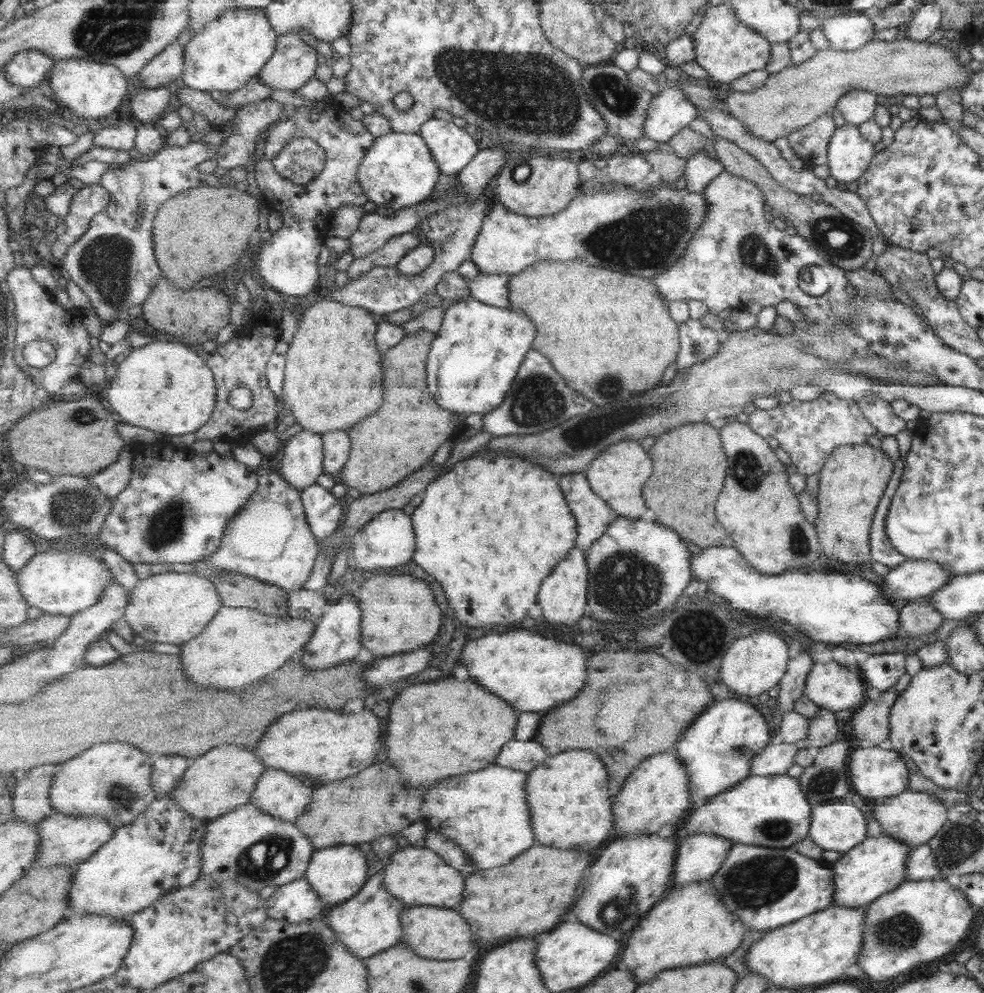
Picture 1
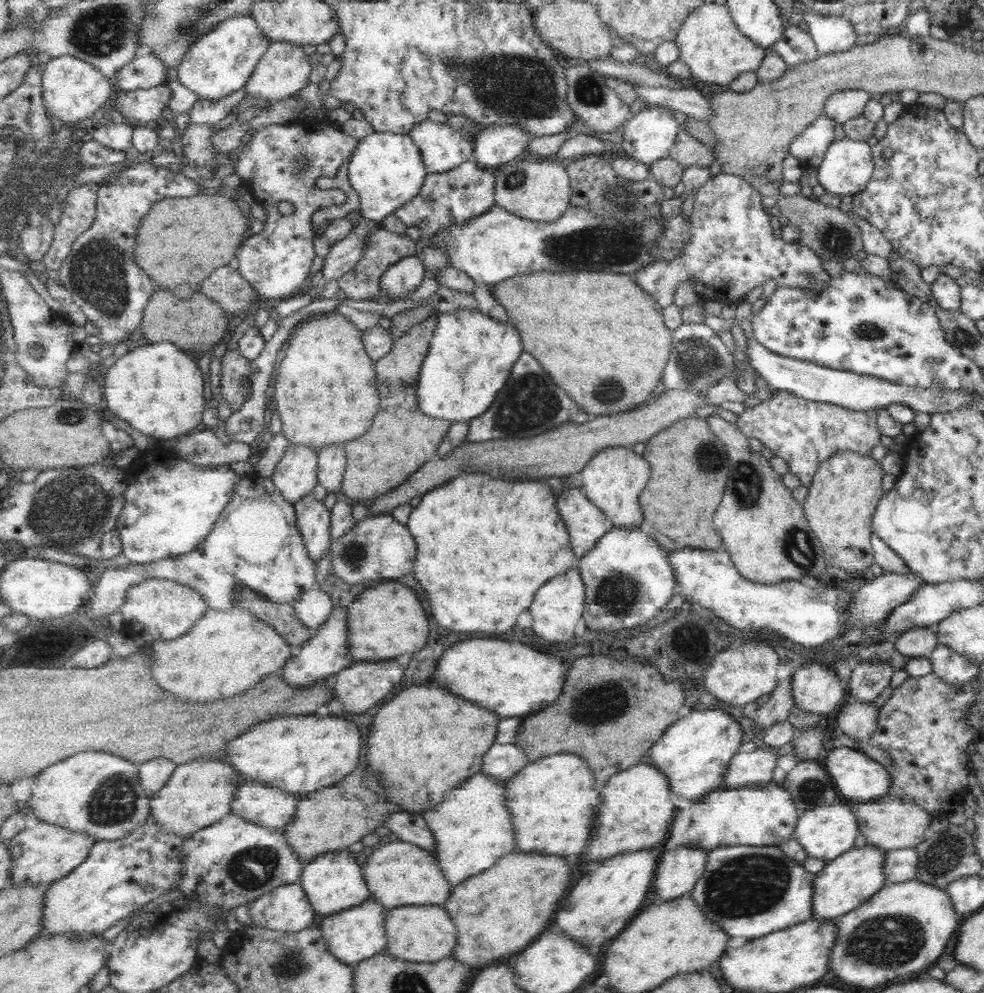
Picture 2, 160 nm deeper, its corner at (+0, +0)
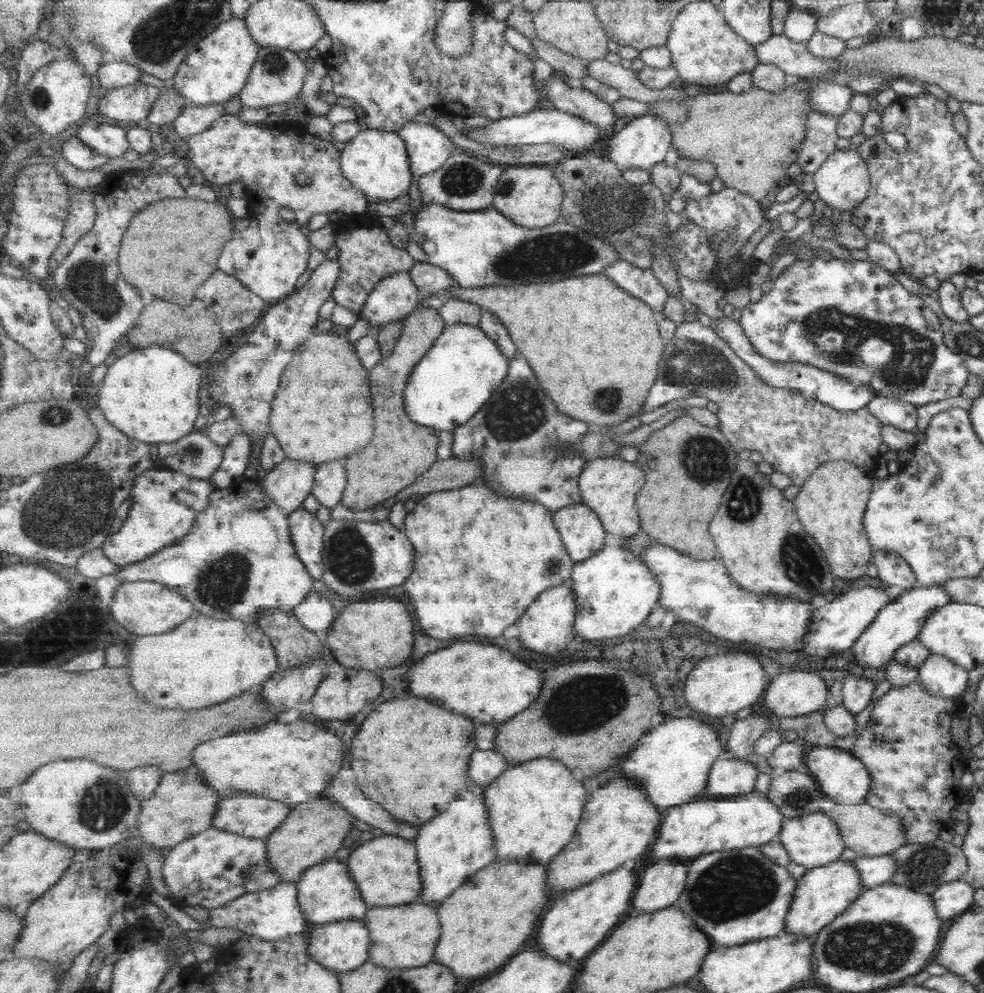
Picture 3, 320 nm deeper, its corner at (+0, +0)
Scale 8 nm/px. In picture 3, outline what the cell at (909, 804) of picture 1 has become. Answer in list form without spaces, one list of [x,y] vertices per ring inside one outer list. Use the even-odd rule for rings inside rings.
[[[866,803],[836,804],[828,811],[823,812],[834,819],[844,848],[850,848],[857,857],[875,857],[887,855],[905,844],[905,833],[898,816],[877,810]]]

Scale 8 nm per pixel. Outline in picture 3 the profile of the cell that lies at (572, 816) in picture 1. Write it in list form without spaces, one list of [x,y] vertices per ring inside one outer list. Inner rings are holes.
[[[539,758],[509,767],[499,779],[485,787],[485,802],[489,820],[496,837],[497,861],[548,866],[576,837],[577,827],[583,816],[585,805],[590,799],[582,780],[558,759]]]

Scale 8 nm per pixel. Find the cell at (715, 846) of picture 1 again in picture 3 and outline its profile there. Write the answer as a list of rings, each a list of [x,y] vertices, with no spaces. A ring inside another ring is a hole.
[[[662,859],[646,868],[632,898],[631,914],[655,912],[677,904],[688,882],[691,862]]]

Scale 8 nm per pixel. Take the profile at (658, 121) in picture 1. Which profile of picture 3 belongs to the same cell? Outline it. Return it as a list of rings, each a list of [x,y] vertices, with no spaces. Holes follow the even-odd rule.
[[[648,114],[628,119],[623,125],[611,131],[608,137],[609,158],[617,163],[622,172],[629,168],[650,169],[658,162],[663,162],[673,148],[673,133],[670,123],[663,118]]]

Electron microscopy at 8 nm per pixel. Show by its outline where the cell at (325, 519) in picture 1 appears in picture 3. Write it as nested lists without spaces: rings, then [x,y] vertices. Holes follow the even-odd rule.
[[[303,506],[289,515],[289,522],[297,554],[308,567],[309,574],[312,574],[314,579],[322,580],[325,572],[323,552],[326,525],[321,524],[317,516]]]

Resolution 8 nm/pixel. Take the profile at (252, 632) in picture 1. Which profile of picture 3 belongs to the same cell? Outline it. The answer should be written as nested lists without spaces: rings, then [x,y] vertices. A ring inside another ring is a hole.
[[[197,611],[183,625],[176,626],[171,632],[132,638],[137,638],[135,644],[131,644],[128,650],[133,686],[137,686],[139,694],[149,704],[155,704],[161,708],[202,709],[218,705],[241,693],[262,687],[264,682],[280,669],[276,647],[257,622],[243,622],[237,619],[221,620]]]

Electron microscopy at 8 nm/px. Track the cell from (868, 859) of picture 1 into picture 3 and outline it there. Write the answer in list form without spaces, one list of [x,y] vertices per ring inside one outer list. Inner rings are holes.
[[[839,859],[806,872],[796,880],[795,894],[791,909],[788,910],[787,922],[783,932],[787,934],[800,934],[801,936],[813,936],[833,917],[843,912],[857,898],[863,890],[857,867],[853,867],[853,861],[843,862]]]

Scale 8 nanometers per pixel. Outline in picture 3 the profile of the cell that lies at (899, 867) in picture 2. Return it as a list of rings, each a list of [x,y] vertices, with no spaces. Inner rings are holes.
[[[887,855],[875,857],[856,857],[853,867],[859,871],[860,881],[863,889],[888,882],[895,872],[895,859]]]

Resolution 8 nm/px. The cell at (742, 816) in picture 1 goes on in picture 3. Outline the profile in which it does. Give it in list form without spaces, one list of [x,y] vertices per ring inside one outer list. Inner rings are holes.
[[[755,792],[743,795],[734,795],[729,798],[711,799],[702,797],[694,802],[674,806],[664,814],[664,820],[660,826],[657,842],[652,846],[651,858],[657,862],[662,859],[673,859],[675,861],[693,862],[698,857],[709,855],[720,851],[732,851],[733,849],[744,849],[745,847],[759,847],[767,841],[773,841],[779,836],[783,826],[783,814],[779,807],[769,800],[768,796]]]

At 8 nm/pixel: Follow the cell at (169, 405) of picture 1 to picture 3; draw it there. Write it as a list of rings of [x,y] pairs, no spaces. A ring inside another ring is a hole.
[[[153,345],[151,348],[126,351],[125,354],[119,356],[114,363],[108,367],[107,371],[108,373],[102,382],[103,385],[97,389],[96,403],[100,406],[104,415],[109,419],[109,422],[112,422],[113,426],[116,426],[119,430],[123,430],[125,434],[129,435],[129,438],[136,438],[141,442],[152,445],[161,445],[164,443],[180,441],[181,438],[195,431],[195,420],[197,420],[197,416],[199,416],[199,390],[201,390],[203,377],[206,375],[205,367],[189,362],[184,355],[179,354],[175,350],[171,350],[168,347]]]

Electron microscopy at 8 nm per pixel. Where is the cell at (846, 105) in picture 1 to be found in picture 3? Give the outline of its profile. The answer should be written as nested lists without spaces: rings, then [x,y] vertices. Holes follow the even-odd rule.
[[[825,80],[811,83],[806,98],[808,98],[810,110],[838,117],[848,109],[853,93],[854,91],[845,83],[839,84]]]

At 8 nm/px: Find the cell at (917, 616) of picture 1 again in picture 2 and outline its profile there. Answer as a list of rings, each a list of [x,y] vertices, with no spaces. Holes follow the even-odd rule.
[[[933,625],[906,628],[905,632],[896,634],[893,639],[895,650],[909,659],[925,657],[938,645]]]

